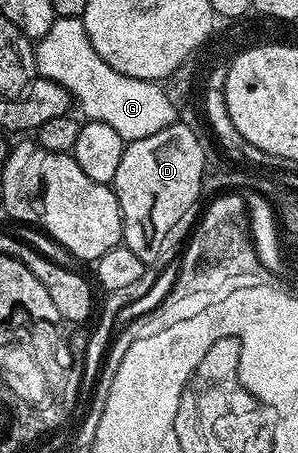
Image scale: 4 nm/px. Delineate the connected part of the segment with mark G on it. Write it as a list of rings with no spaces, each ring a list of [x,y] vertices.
[[[55,18],[52,28],[43,38],[37,39],[34,47],[34,68],[41,77],[60,84],[70,94],[73,105],[82,109],[81,117],[91,122],[108,124],[113,131],[118,132],[125,143],[144,140],[144,136],[152,136],[160,132],[160,128],[173,126],[176,121],[176,111],[172,100],[168,100],[165,89],[157,82],[136,80],[132,76],[124,76],[112,68],[96,52],[88,32],[84,32],[81,18]]]

